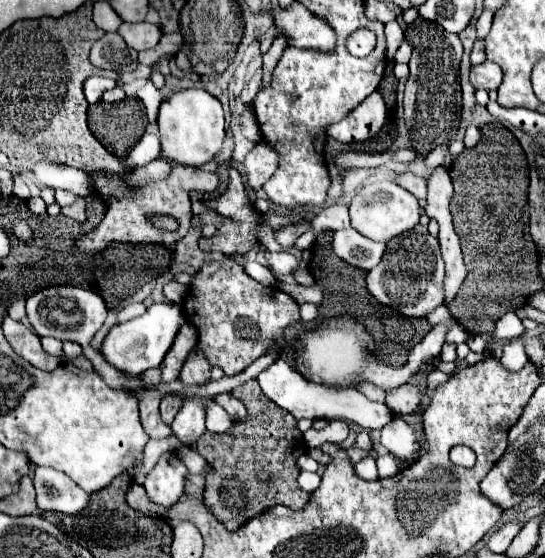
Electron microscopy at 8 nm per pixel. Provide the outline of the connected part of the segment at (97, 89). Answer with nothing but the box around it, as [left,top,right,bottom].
[83,76,117,104]

